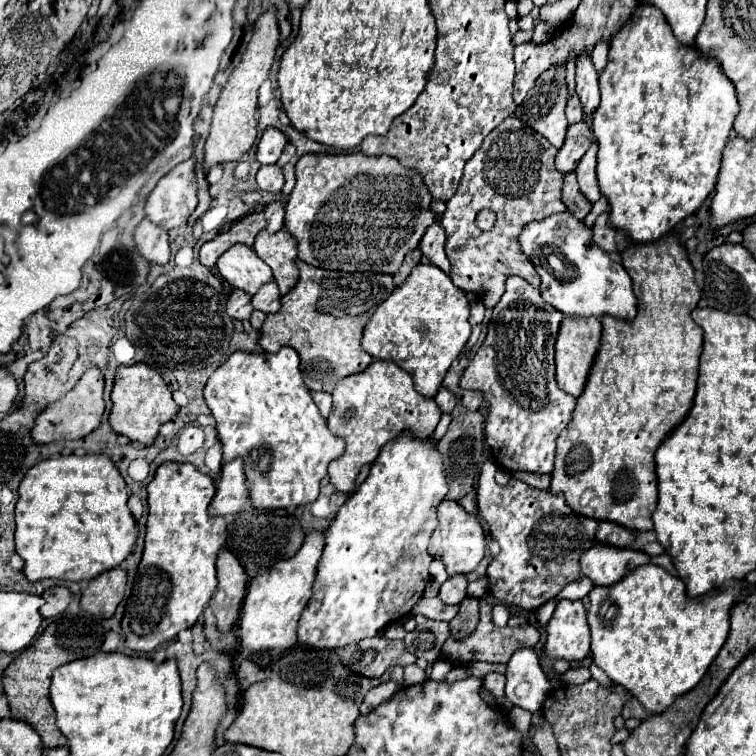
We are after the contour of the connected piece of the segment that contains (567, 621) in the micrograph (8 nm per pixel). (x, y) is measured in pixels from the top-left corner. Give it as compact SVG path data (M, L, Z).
M558 600L546 624L546 654L550 658L582 660L590 652L590 630L580 600Z

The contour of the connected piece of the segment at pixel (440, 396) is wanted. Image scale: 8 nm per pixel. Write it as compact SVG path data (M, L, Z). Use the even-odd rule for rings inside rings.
M440 386L440 390L434 396L434 400L436 400L436 404L440 406L442 412L450 412L456 406L456 396L448 388L444 388L444 386Z

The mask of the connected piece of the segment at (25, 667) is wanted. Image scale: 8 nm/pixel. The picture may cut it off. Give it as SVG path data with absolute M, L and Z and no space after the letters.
M62 614L58 620L50 622L46 630L40 634L38 640L32 642L6 670L4 670L4 692L10 702L10 712L16 720L28 722L42 738L44 748L54 748L54 746L66 746L64 734L56 726L56 714L50 704L50 694L48 694L48 680L52 678L52 672L72 660L78 658L88 658L100 652L104 640L104 628L98 618L92 618L88 614Z

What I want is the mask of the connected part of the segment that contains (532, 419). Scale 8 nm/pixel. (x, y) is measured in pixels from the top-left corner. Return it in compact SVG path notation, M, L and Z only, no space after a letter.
M520 276L508 278L506 292L492 310L486 340L460 376L462 388L484 392L484 400L488 400L490 404L486 424L484 424L486 442L494 450L494 460L498 462L498 466L508 472L526 470L526 472L544 474L544 472L552 472L554 468L556 438L570 422L572 410L576 406L576 398L562 392L554 380L554 342L562 320L564 314L560 314L560 310L552 310L552 306L548 306L548 302L540 298L538 288L530 286Z

